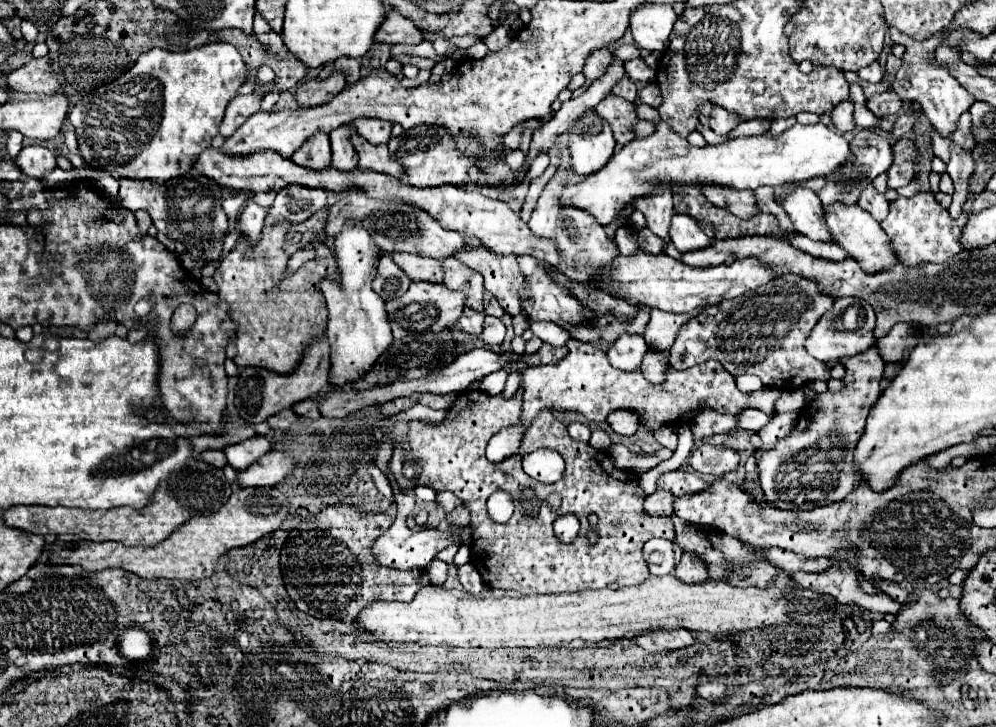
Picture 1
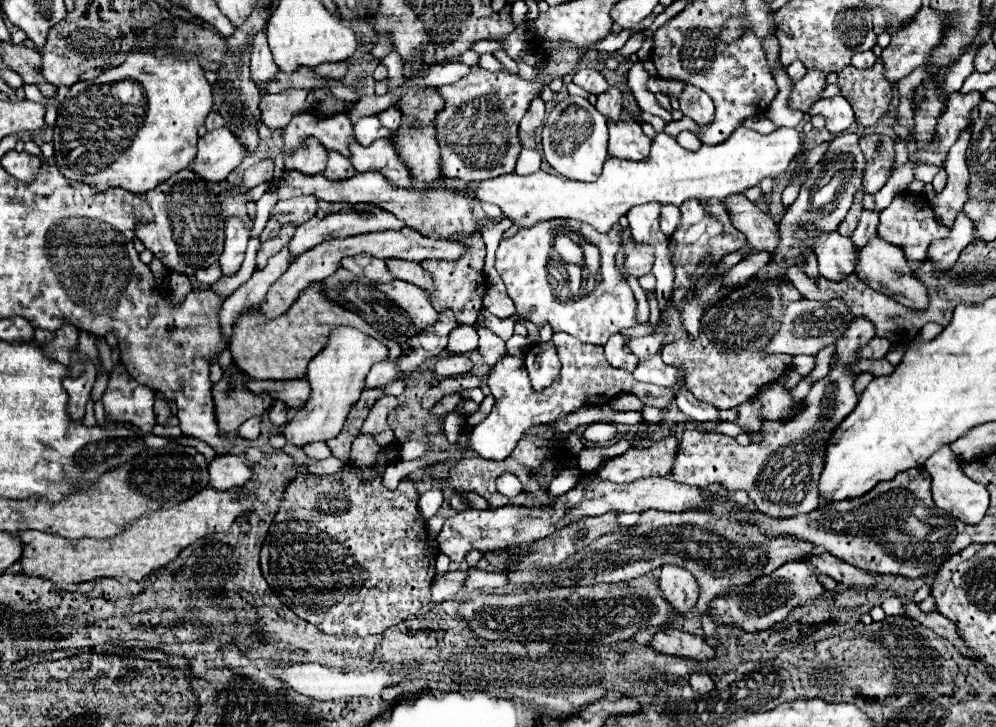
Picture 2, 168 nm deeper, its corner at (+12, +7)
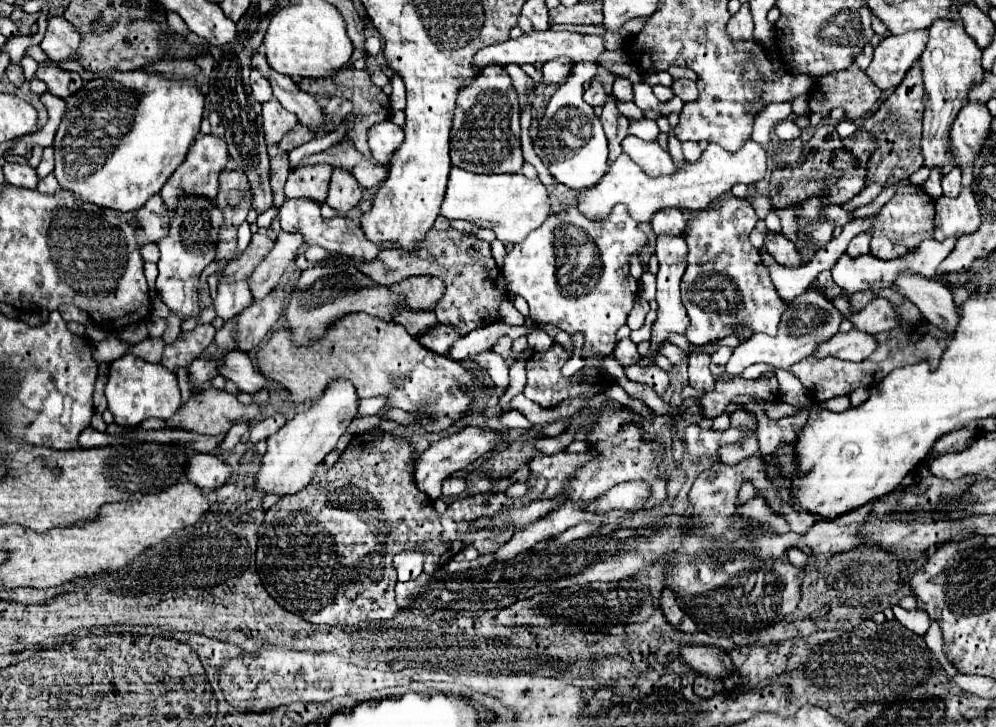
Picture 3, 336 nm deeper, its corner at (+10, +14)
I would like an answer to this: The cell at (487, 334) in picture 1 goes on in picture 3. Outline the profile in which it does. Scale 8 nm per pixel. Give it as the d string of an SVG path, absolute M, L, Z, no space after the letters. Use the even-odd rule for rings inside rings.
M440 323L418 337L420 345L424 345L426 349L430 349L438 355L448 355L450 345L458 339L460 339L460 333L454 327L446 327L446 325L440 325Z

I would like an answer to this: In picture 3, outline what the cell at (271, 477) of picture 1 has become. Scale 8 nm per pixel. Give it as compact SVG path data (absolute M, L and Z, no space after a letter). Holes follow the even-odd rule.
M196 453L192 457L192 461L188 461L186 471L188 471L186 475L188 475L190 483L194 483L196 487L200 487L204 491L212 491L226 483L232 467L226 465L224 461L220 461L216 455Z

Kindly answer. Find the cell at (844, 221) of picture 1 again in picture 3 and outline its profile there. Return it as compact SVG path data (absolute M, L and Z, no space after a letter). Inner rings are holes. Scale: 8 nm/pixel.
M902 273L896 281L896 289L920 309L928 323L940 327L948 337L954 337L960 321L960 309L954 305L952 291L946 285L922 275Z

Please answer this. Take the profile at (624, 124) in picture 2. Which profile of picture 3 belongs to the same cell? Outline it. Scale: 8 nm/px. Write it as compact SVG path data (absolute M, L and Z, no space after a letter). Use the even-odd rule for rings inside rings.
M628 135L622 141L622 149L632 157L634 163L642 167L642 171L648 177L660 177L660 175L672 175L676 173L676 165L668 151L664 151L656 141L648 143L638 137Z

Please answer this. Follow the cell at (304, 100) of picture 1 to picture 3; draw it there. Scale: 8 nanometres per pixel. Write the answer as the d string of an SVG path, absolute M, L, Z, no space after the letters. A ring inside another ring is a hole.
M276 99L262 105L262 121L264 121L264 139L266 145L278 145L280 139L294 129L298 123L298 117L294 113L288 113Z

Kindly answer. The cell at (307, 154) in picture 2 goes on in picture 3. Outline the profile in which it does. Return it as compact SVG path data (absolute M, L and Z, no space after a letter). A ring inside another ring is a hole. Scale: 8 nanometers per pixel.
M312 165L296 169L288 175L284 193L288 199L312 199L324 203L328 195L332 167L330 165Z

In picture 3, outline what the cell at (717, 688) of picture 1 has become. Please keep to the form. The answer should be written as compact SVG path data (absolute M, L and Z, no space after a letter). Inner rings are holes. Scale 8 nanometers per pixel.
M696 677L694 679L694 693L698 695L698 697L702 697L702 699L710 699L710 697L714 697L716 693L720 693L724 687L722 687L722 683L718 683L718 681L706 681L706 677Z

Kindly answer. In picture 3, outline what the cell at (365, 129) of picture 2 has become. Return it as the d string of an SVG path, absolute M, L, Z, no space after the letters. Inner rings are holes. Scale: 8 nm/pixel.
M390 119L380 125L374 125L368 131L368 143L372 149L372 157L376 159L376 163L386 165L386 167L390 167L390 159L394 151L402 145L402 141L404 141L404 131L398 125L394 125Z

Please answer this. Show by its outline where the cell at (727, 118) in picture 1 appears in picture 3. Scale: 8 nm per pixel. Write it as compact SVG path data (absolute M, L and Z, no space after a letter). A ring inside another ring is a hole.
M674 79L672 89L674 89L674 93L676 93L684 103L696 101L696 97L698 97L696 83L694 83L694 81L690 81L690 79Z

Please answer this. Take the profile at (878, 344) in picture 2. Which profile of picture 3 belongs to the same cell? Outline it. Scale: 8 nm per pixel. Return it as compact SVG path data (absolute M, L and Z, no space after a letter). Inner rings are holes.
M852 329L848 333L838 331L828 341L820 343L812 355L818 359L838 357L844 361L864 361L874 349L876 349L876 341L870 333Z

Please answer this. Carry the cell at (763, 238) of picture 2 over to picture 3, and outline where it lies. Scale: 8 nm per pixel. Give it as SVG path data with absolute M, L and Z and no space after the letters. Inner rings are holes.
M768 233L764 245L766 245L768 253L776 259L776 263L780 263L784 267L800 267L802 255L798 253L798 249L796 249L796 245L792 241L784 239L784 235Z

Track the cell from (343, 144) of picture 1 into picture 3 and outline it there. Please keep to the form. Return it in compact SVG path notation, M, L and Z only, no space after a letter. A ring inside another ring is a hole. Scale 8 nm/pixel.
M334 169L326 203L340 213L348 213L352 207L360 203L360 199L362 199L362 189L358 181L350 173L344 173L344 169Z

